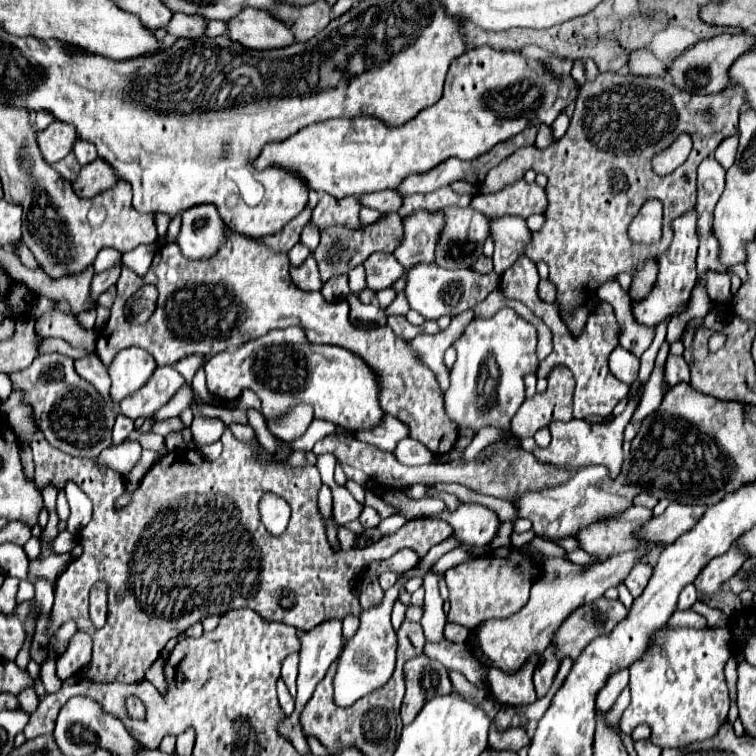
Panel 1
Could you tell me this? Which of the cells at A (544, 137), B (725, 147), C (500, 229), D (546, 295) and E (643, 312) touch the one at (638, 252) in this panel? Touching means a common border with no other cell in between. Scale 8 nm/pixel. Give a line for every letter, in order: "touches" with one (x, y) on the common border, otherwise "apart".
A: touches (544, 148)
B: touches (721, 142)
C: touches (527, 243)
D: touches (556, 288)
E: touches (672, 231)

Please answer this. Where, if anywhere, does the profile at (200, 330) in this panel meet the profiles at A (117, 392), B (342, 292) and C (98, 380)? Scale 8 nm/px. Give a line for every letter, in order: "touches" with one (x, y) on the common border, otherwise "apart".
A: touches (135, 346)
B: touches (330, 302)
C: touches (100, 359)

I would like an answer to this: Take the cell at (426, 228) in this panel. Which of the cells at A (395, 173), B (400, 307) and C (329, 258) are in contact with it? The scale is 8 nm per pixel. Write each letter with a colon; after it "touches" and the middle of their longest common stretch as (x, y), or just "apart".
A: apart
B: apart
C: touches (402, 238)

